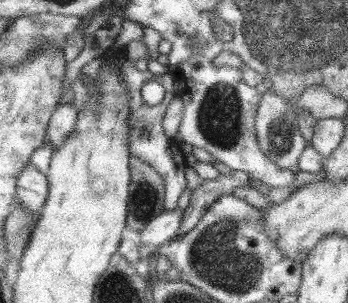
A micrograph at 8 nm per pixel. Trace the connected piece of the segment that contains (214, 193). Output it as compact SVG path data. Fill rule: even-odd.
M231 171L229 175L219 174L217 179L204 180L192 192L189 205L184 209L183 224L177 237L191 233L222 195L231 195L238 187L251 183L251 176L243 171Z

